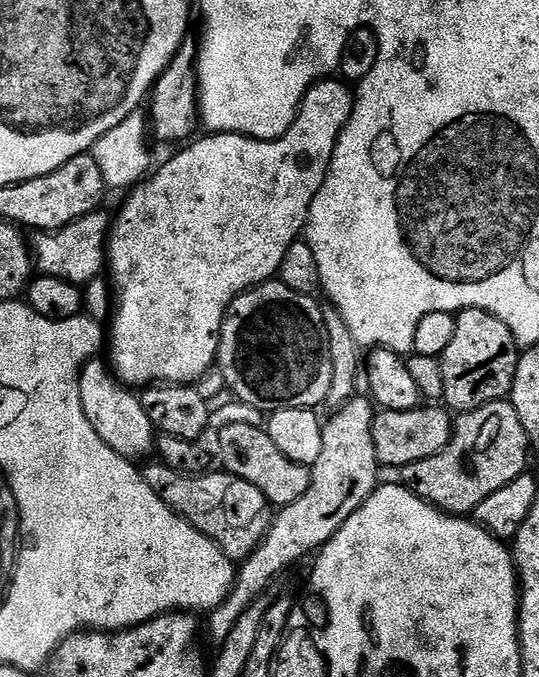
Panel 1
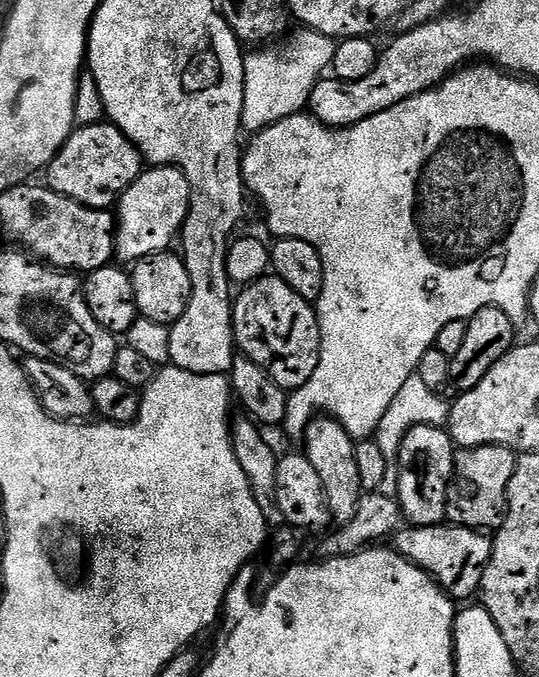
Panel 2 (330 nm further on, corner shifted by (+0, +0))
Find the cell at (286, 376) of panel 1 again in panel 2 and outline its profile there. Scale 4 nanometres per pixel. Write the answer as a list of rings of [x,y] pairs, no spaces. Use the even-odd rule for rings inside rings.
[[[265,274],[260,279],[255,280],[253,284],[241,287],[232,305],[232,325],[236,335],[237,349],[248,359],[253,360],[262,370],[266,370],[270,374],[270,378],[274,378],[274,382],[278,382],[278,386],[282,386],[286,390],[301,388],[306,382],[310,382],[314,370],[318,370],[318,362],[320,361],[320,323],[316,317],[316,309],[309,300],[294,294],[294,290],[290,290],[290,286],[286,286],[286,282],[282,282],[282,278],[278,278],[274,274]]]

